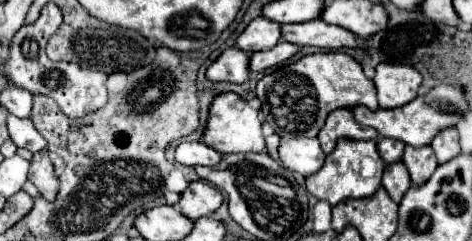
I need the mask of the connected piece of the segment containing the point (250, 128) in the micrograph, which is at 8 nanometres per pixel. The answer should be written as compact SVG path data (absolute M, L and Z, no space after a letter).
M225 92L213 98L211 110L209 110L209 122L203 134L203 142L221 152L221 154L233 154L233 152L263 152L265 140L261 134L261 118L259 112L249 106L247 100L233 92Z

